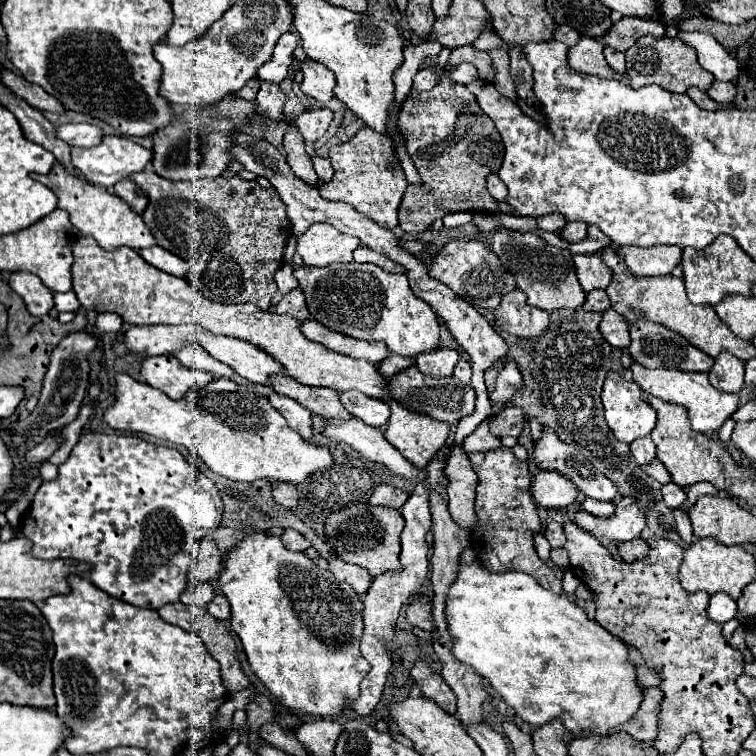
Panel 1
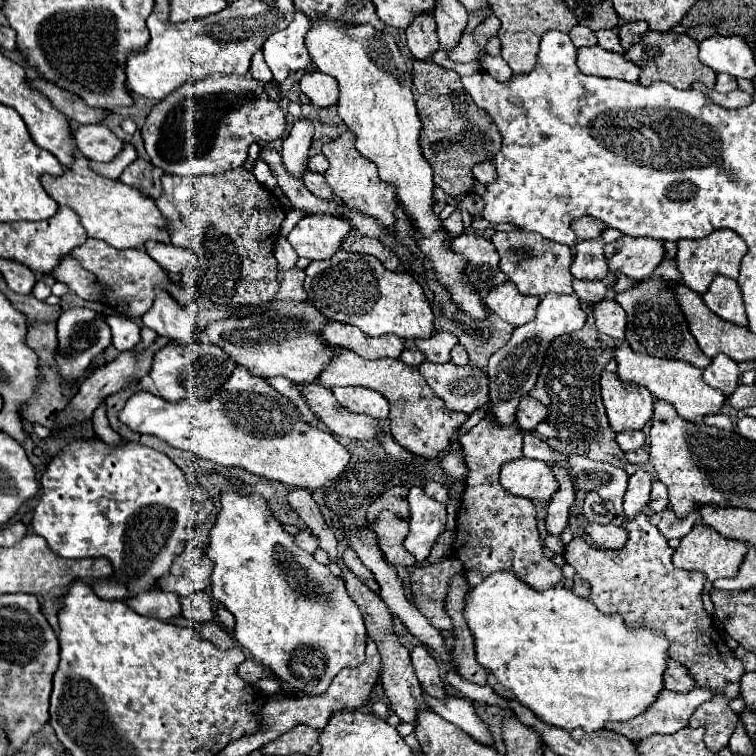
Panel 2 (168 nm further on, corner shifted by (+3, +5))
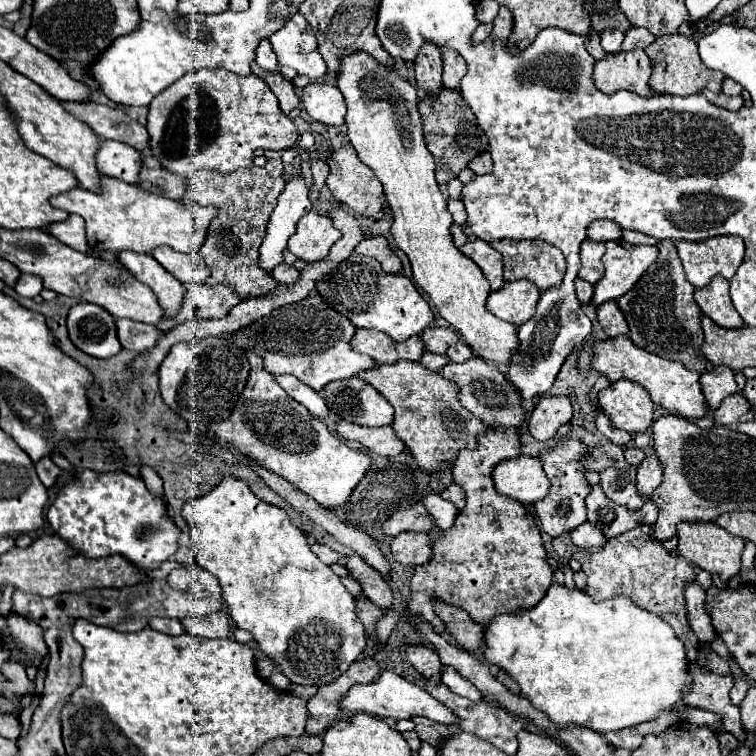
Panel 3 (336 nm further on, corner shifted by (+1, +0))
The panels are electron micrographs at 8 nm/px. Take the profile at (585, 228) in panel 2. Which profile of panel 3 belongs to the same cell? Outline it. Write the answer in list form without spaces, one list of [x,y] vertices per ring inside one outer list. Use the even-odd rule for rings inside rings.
[[[592,221],[588,225],[588,239],[606,243],[606,241],[618,241],[622,237],[622,229],[614,221]]]

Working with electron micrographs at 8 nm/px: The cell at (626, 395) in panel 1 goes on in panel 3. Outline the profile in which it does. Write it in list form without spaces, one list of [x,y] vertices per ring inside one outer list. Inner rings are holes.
[[[620,379],[598,393],[602,411],[610,417],[612,425],[628,433],[648,431],[654,417],[654,403],[644,387],[628,379]]]

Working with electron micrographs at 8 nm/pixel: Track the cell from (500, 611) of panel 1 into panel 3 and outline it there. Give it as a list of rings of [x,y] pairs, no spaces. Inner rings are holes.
[[[553,584],[546,597],[526,609],[526,611],[516,611],[516,613],[502,613],[502,615],[494,615],[492,621],[486,625],[486,631],[484,631],[484,657],[488,663],[504,669],[522,689],[522,695],[540,711],[544,711],[548,715],[550,721],[558,723],[558,725],[576,725],[576,727],[588,727],[596,733],[604,733],[604,731],[618,731],[618,729],[626,729],[626,727],[634,727],[638,723],[644,723],[644,721],[650,721],[654,717],[658,717],[658,713],[662,709],[668,709],[672,705],[676,705],[680,701],[680,693],[684,689],[690,687],[690,677],[688,677],[688,661],[686,661],[686,651],[684,651],[684,645],[682,641],[674,635],[672,627],[668,623],[664,623],[660,617],[640,609],[638,605],[634,605],[628,597],[614,597],[614,599],[608,599],[608,601],[600,601],[600,603],[594,603],[584,591],[580,589],[568,589],[564,587],[564,584]]]

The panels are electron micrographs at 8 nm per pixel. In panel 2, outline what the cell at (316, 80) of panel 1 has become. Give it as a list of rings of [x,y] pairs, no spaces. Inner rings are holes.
[[[308,70],[302,76],[300,90],[318,108],[330,108],[338,102],[338,82],[332,76],[320,74],[318,70]]]

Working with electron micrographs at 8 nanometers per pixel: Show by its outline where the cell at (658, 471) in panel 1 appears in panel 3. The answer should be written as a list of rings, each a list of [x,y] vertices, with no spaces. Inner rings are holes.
[[[630,445],[630,447],[626,447],[624,449],[624,455],[626,455],[626,461],[630,463],[630,465],[634,465],[634,467],[638,467],[642,461],[644,461],[644,451],[642,449],[638,449],[638,447],[634,447],[634,445]]]

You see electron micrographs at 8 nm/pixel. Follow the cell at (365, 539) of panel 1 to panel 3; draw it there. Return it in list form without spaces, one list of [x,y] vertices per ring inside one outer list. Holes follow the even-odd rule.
[[[414,531],[396,535],[390,543],[390,551],[394,559],[404,567],[424,565],[432,555],[432,547],[428,545],[428,533],[414,533]]]

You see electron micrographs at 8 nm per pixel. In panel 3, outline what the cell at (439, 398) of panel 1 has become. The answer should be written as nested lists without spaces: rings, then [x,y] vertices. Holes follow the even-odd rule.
[[[472,357],[464,363],[450,361],[438,373],[458,385],[458,401],[462,403],[462,407],[468,409],[478,419],[482,419],[488,427],[502,425],[502,427],[516,427],[518,429],[522,425],[522,421],[526,417],[526,411],[522,407],[518,391],[504,377],[502,367],[498,367],[494,363],[488,363],[480,357]]]

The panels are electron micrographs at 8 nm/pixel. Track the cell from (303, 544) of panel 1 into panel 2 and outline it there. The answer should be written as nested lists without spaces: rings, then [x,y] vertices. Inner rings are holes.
[[[302,530],[302,532],[296,536],[296,546],[300,546],[302,550],[306,550],[306,552],[314,554],[314,552],[316,552],[316,548],[318,548],[318,540],[316,540],[316,536],[314,536],[312,532]]]

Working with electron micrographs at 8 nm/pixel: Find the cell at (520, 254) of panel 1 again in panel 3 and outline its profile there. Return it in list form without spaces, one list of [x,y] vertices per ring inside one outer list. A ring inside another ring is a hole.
[[[500,239],[494,243],[494,249],[504,257],[504,281],[526,279],[540,291],[546,291],[564,279],[564,255],[546,241]]]

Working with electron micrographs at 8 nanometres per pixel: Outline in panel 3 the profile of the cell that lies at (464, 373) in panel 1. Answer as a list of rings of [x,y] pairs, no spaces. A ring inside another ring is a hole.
[[[458,341],[456,345],[452,345],[446,353],[446,357],[450,361],[468,361],[472,357],[472,349],[464,343],[464,341]]]

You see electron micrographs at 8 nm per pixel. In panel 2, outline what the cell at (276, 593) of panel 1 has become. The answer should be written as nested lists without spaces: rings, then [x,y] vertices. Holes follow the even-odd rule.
[[[224,492],[220,504],[222,508],[210,530],[206,556],[214,562],[210,576],[212,596],[234,614],[234,636],[238,644],[280,680],[290,682],[304,694],[324,692],[342,668],[364,662],[366,626],[358,604],[348,596],[342,578],[334,578],[328,566],[318,564],[312,554],[294,546],[294,536],[282,528],[264,498],[258,494]]]

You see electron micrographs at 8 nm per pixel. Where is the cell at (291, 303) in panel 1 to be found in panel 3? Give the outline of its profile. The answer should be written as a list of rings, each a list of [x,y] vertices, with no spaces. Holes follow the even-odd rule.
[[[282,263],[282,265],[274,267],[272,277],[274,277],[280,285],[288,285],[288,287],[292,287],[292,285],[298,281],[300,273],[296,271],[296,267],[290,267],[290,265],[284,265],[284,263]]]

